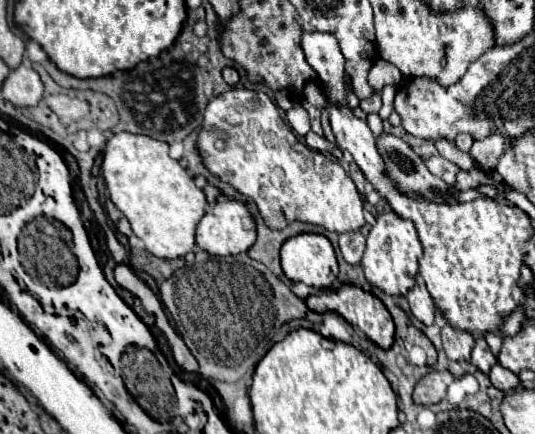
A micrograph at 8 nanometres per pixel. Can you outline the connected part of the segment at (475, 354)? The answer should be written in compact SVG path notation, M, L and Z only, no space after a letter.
M476 338L476 344L474 344L474 348L472 348L472 358L470 358L470 362L472 362L480 372L484 372L484 374L488 374L490 368L496 364L496 358L494 358L494 354L492 354L492 350L490 350L490 346L486 344L484 338Z

